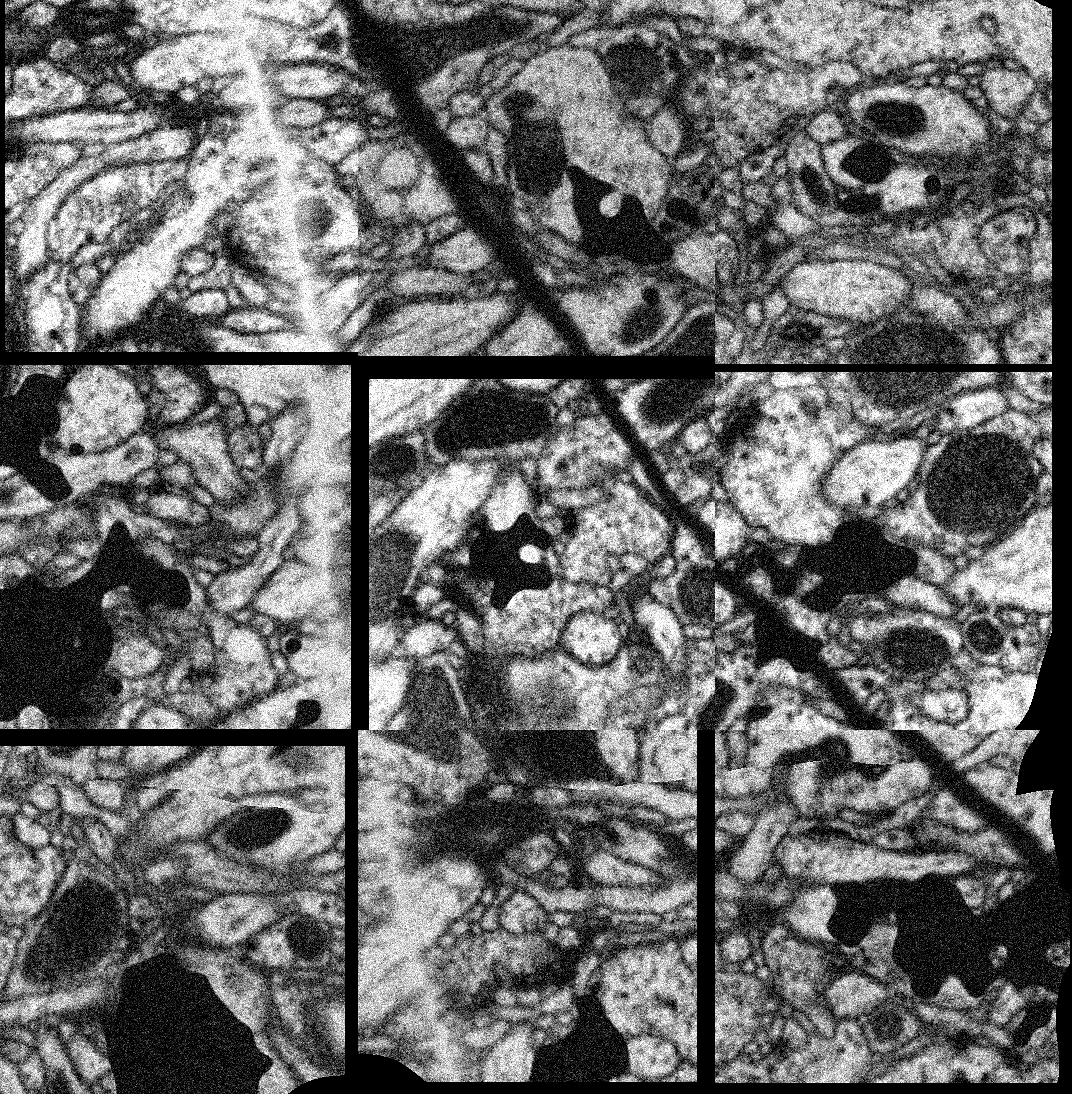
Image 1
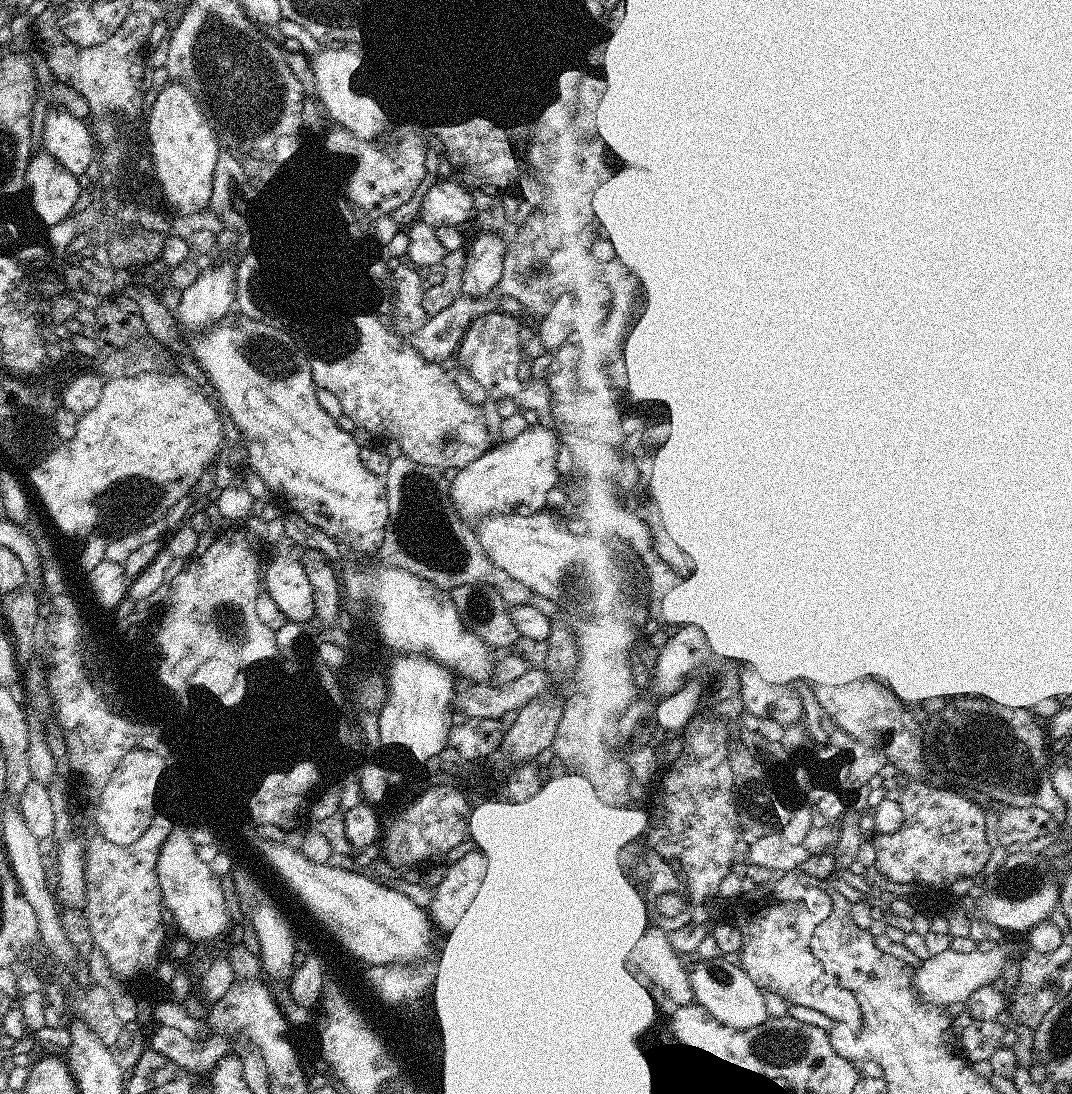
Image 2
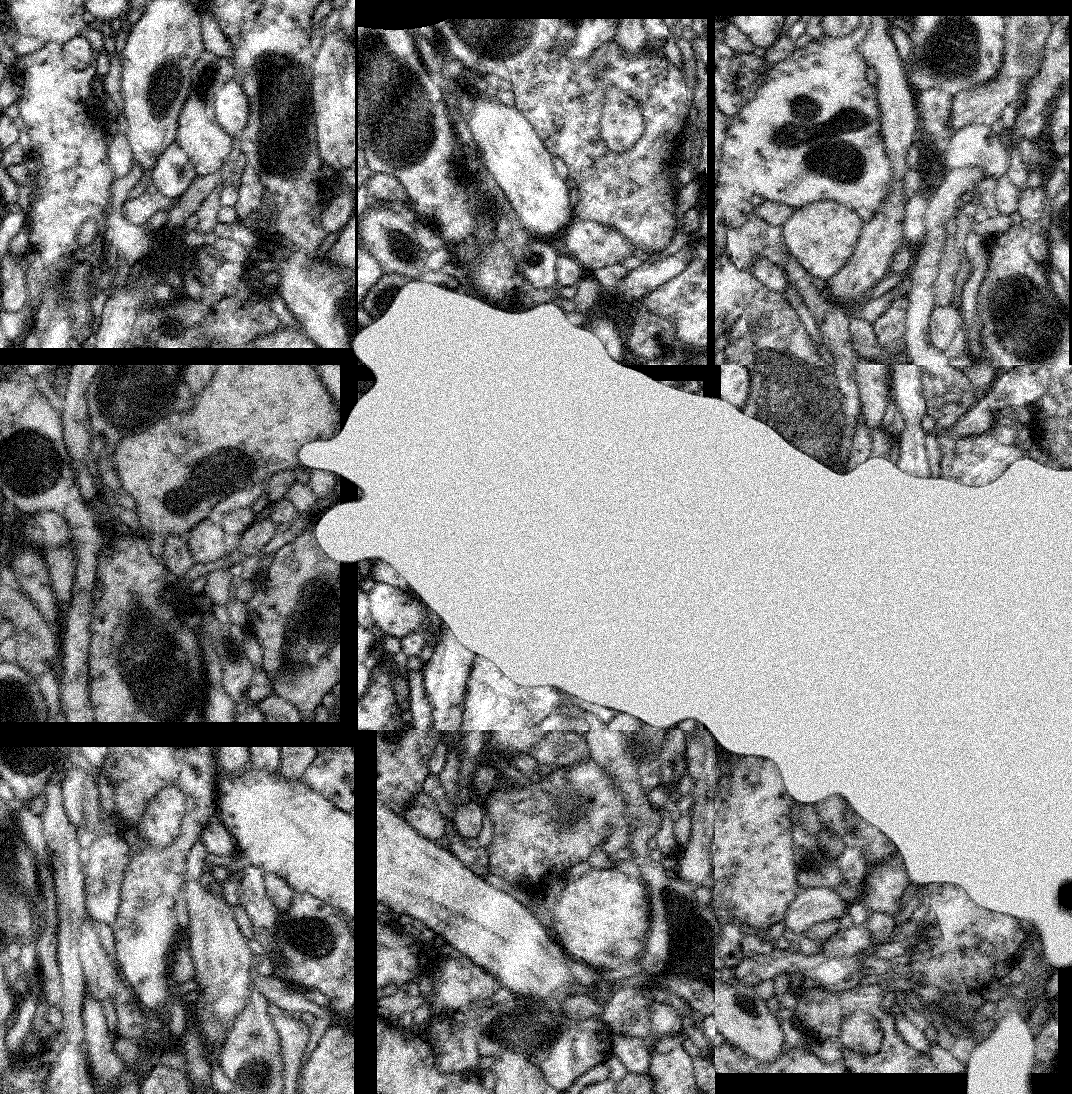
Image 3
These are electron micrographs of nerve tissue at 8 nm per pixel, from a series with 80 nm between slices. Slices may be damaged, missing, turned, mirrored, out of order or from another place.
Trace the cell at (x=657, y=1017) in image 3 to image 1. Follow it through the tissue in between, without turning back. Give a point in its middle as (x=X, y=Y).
(x=52, y=320)

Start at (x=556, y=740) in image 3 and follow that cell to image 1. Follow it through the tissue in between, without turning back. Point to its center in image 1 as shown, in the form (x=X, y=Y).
(x=245, y=447)

